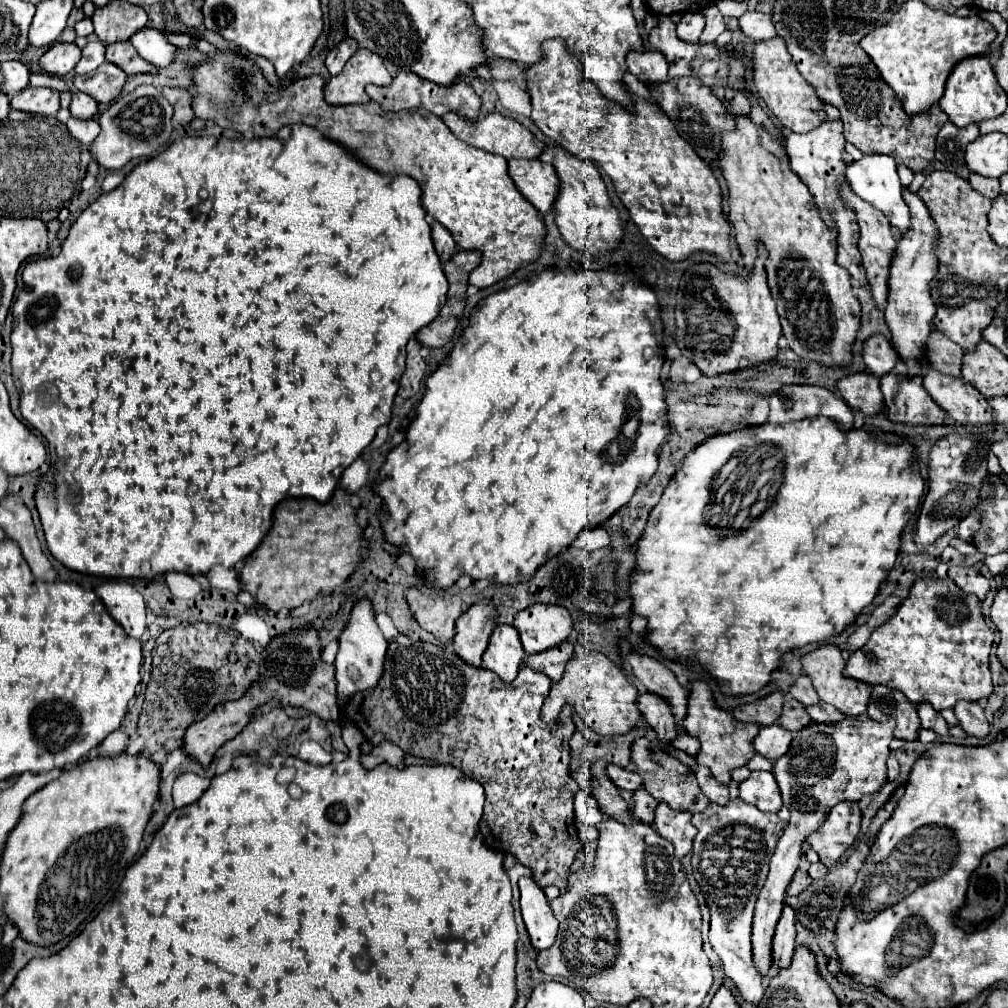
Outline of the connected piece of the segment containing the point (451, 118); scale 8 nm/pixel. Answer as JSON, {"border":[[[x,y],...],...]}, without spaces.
{"border":[[[491,112],[491,114],[487,114],[487,118],[477,120],[477,122],[463,122],[463,118],[459,118],[459,114],[445,114],[445,116],[443,116],[443,122],[451,128],[451,132],[453,132],[459,140],[463,140],[463,142],[467,142],[467,144],[471,144],[471,146],[475,146],[475,148],[481,148],[481,150],[485,150],[485,152],[499,154],[499,156],[503,156],[503,158],[507,158],[507,160],[509,160],[509,158],[535,160],[535,158],[539,158],[539,154],[541,154],[541,148],[535,144],[533,134],[531,134],[525,126],[521,126],[517,120],[507,118],[507,116],[501,116],[501,114],[497,114],[497,112]]]}

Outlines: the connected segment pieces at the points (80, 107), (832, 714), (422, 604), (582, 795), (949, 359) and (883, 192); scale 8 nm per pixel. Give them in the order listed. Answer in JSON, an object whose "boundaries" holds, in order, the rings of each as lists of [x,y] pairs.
{"boundaries":[[[[75,92],[71,98],[71,106],[69,112],[73,118],[77,120],[91,120],[97,116],[99,112],[99,102],[95,98],[91,98],[89,94],[83,92]]],[[[819,702],[815,706],[809,706],[807,712],[811,714],[811,718],[815,722],[825,722],[825,724],[835,724],[835,722],[841,722],[845,718],[843,712],[839,712],[835,706],[831,706],[827,702]]],[[[417,588],[407,590],[409,608],[417,624],[431,632],[439,642],[449,642],[455,636],[455,620],[463,614],[461,600],[427,600]]],[[[579,790],[575,794],[575,814],[579,822],[585,824],[599,824],[605,820],[605,814],[599,810],[595,796],[589,790]]],[[[939,330],[931,332],[927,356],[929,356],[929,368],[949,376],[961,376],[963,348],[951,342],[945,334],[939,334]]],[[[871,154],[871,156],[863,156],[859,162],[853,162],[849,168],[847,168],[847,180],[849,180],[849,186],[853,188],[853,192],[863,198],[865,202],[873,204],[875,208],[879,208],[889,224],[897,230],[899,236],[903,236],[909,228],[911,228],[911,222],[909,222],[909,208],[901,196],[903,192],[903,186],[899,182],[899,176],[897,176],[897,168],[895,168],[895,160],[891,156],[879,156],[879,154]]]]}

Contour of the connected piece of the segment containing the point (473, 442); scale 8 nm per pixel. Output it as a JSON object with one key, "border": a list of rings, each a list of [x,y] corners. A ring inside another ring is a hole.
{"border":[[[547,268],[543,270],[541,274],[533,276],[533,282],[531,278],[511,286],[509,290],[499,290],[499,292],[493,292],[489,294],[485,300],[481,300],[481,304],[477,304],[471,312],[471,324],[464,329],[463,336],[453,346],[451,354],[439,364],[439,368],[427,378],[427,390],[425,390],[425,396],[421,400],[421,404],[417,406],[417,416],[411,420],[409,424],[409,430],[403,438],[403,442],[399,446],[395,446],[389,454],[387,454],[387,460],[385,464],[379,468],[379,484],[373,486],[373,492],[377,492],[377,486],[379,486],[379,496],[383,498],[385,502],[385,508],[389,512],[387,520],[383,520],[383,534],[385,534],[385,540],[401,550],[407,550],[413,558],[415,558],[415,564],[419,570],[423,570],[423,576],[425,576],[425,582],[431,584],[433,588],[451,588],[457,578],[461,574],[467,574],[471,580],[491,580],[493,584],[519,584],[519,582],[527,582],[531,580],[531,574],[537,572],[539,566],[543,566],[547,560],[551,560],[555,554],[559,554],[563,548],[567,548],[577,536],[581,536],[585,530],[591,530],[591,528],[597,528],[601,526],[607,518],[611,518],[621,506],[625,506],[629,502],[629,498],[633,496],[633,492],[651,480],[651,476],[655,474],[657,470],[657,452],[659,448],[667,442],[667,436],[669,436],[669,424],[667,424],[667,404],[665,404],[665,388],[663,388],[663,382],[659,380],[659,374],[661,374],[661,368],[663,368],[663,346],[661,346],[661,338],[663,338],[663,330],[661,330],[661,320],[659,320],[659,304],[657,304],[657,298],[655,294],[651,292],[651,288],[635,282],[635,280],[629,280],[627,282],[627,274],[623,272],[615,272],[615,270],[555,270],[555,268]],[[635,418],[639,422],[637,430],[635,430],[635,436],[631,440],[621,440],[623,438],[623,426],[627,420]]]}

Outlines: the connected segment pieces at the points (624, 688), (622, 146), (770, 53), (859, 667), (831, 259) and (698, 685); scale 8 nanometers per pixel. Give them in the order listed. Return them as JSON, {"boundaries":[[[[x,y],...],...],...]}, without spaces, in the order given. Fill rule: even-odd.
{"boundaries":[[[[585,652],[569,660],[563,678],[551,686],[551,692],[541,708],[541,720],[545,724],[555,724],[563,706],[571,704],[591,732],[603,738],[621,736],[633,730],[641,720],[641,714],[637,710],[637,694],[639,692],[635,684],[629,682],[627,674],[621,668],[617,668],[605,654]]],[[[551,40],[543,42],[543,62],[527,68],[527,86],[533,102],[533,122],[539,130],[551,138],[555,144],[563,146],[567,152],[575,154],[581,160],[595,162],[601,166],[607,176],[613,180],[613,186],[629,210],[633,222],[639,226],[645,240],[667,260],[681,262],[687,260],[693,252],[715,254],[721,262],[731,260],[729,250],[729,232],[731,226],[723,216],[721,206],[721,188],[713,170],[695,154],[695,150],[673,130],[671,120],[659,108],[653,108],[645,100],[637,98],[637,114],[629,114],[623,106],[605,100],[603,94],[587,78],[583,78],[583,64],[575,54],[563,50],[563,42]]],[[[779,36],[773,38],[773,42],[757,42],[753,46],[753,82],[761,100],[781,122],[783,128],[797,134],[805,134],[827,120],[823,100],[817,98],[813,86],[805,82],[805,78],[799,74],[791,54],[787,52],[785,42]]],[[[917,580],[897,612],[871,634],[867,644],[855,650],[843,670],[845,676],[883,684],[903,692],[911,704],[927,702],[935,710],[953,708],[959,700],[979,702],[993,692],[989,650],[993,630],[985,624],[979,600],[963,594],[955,582]]],[[[737,116],[737,128],[723,134],[723,152],[719,156],[719,166],[729,184],[729,220],[735,230],[735,240],[743,252],[743,268],[749,272],[755,266],[759,242],[767,248],[769,258],[765,262],[769,288],[777,302],[777,314],[781,318],[783,334],[789,348],[803,360],[817,362],[819,366],[851,366],[853,364],[853,342],[861,326],[861,304],[853,296],[851,276],[837,264],[837,242],[835,234],[827,230],[813,196],[807,186],[791,172],[787,156],[783,158],[783,148],[771,134],[755,126],[749,116]]],[[[695,682],[693,690],[689,694],[689,708],[685,718],[685,730],[693,738],[701,742],[701,752],[697,756],[699,766],[707,766],[713,774],[713,778],[721,784],[731,782],[731,770],[747,766],[749,760],[755,756],[753,750],[753,738],[759,732],[759,726],[755,724],[743,724],[737,722],[729,712],[719,710],[711,698],[711,690],[705,682]]]]}

